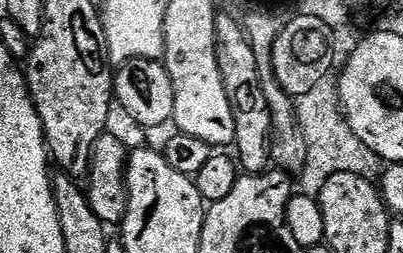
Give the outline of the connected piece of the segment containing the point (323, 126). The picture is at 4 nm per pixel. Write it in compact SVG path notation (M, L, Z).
M330 72L320 79L307 94L295 100L297 119L308 146L304 167L298 174L298 180L300 180L298 191L309 197L318 197L320 191L323 190L323 183L332 175L344 173L372 177L382 167L381 158L367 144L356 139L355 133L341 112L338 99L338 78L335 72Z

